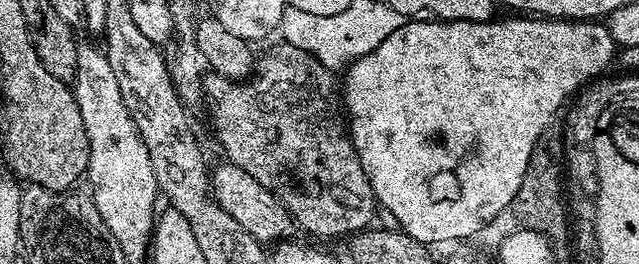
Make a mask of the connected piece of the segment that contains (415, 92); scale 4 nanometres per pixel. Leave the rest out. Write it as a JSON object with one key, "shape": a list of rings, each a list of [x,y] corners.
{"shape":[[[414,17],[403,22],[402,27],[396,29],[396,33],[392,33],[392,37],[388,37],[376,49],[372,49],[372,53],[354,60],[345,68],[346,80],[341,80],[340,83],[340,99],[344,104],[348,134],[358,154],[358,163],[364,165],[364,173],[374,190],[377,206],[388,209],[395,217],[397,226],[416,237],[416,241],[435,245],[434,243],[450,243],[453,239],[470,239],[477,231],[484,230],[505,207],[507,210],[513,204],[516,189],[520,189],[520,181],[524,181],[528,161],[539,146],[538,138],[545,133],[554,114],[563,110],[564,104],[575,92],[599,78],[610,62],[615,62],[616,44],[605,22],[563,21],[545,17],[510,18],[514,19],[495,17],[477,23],[459,19]]]}

